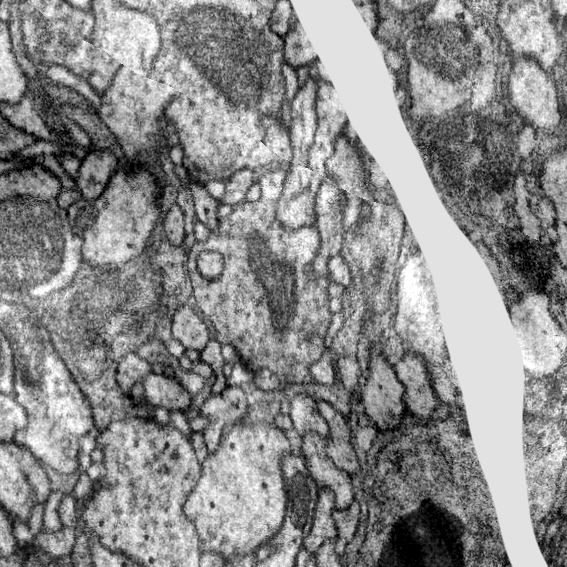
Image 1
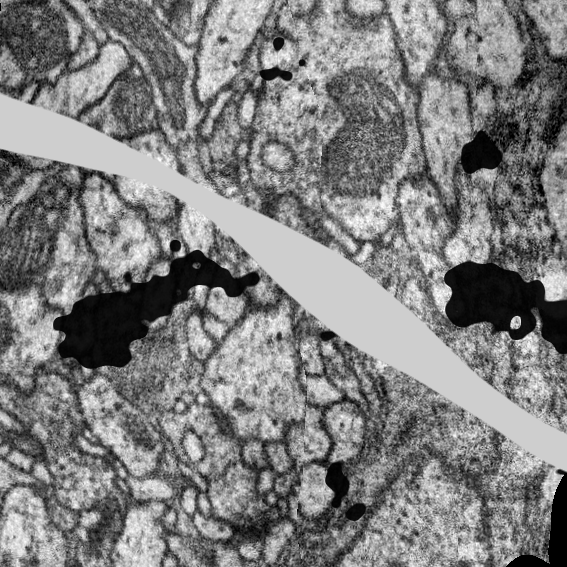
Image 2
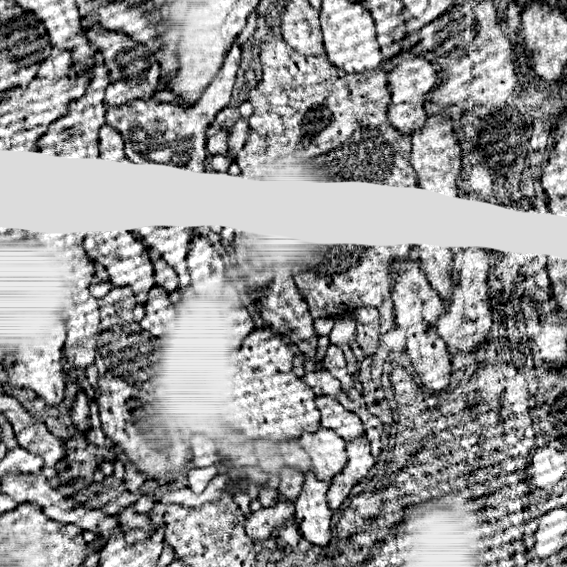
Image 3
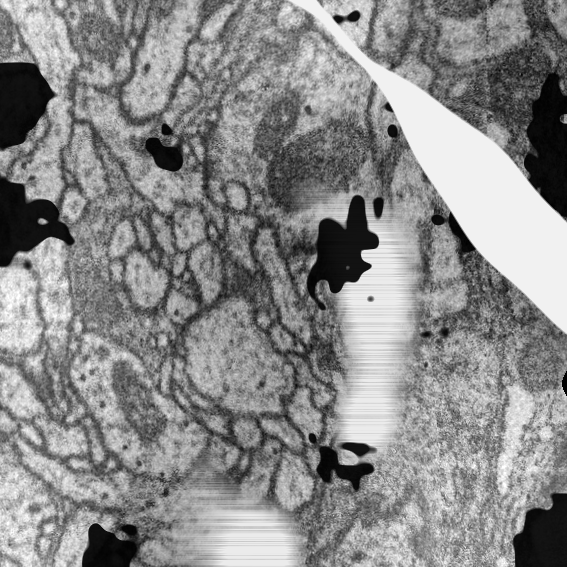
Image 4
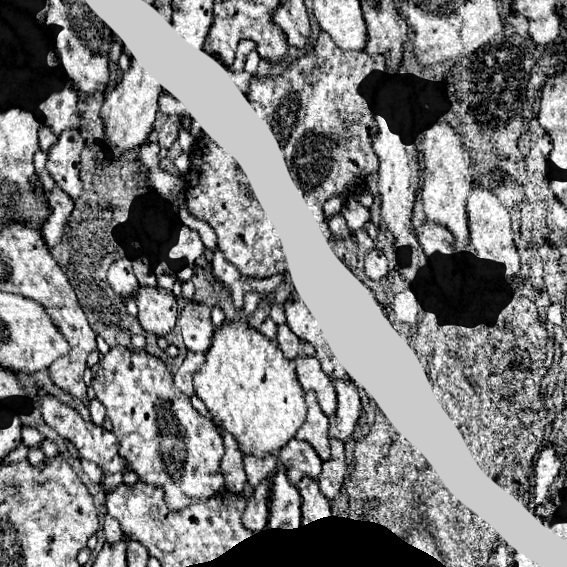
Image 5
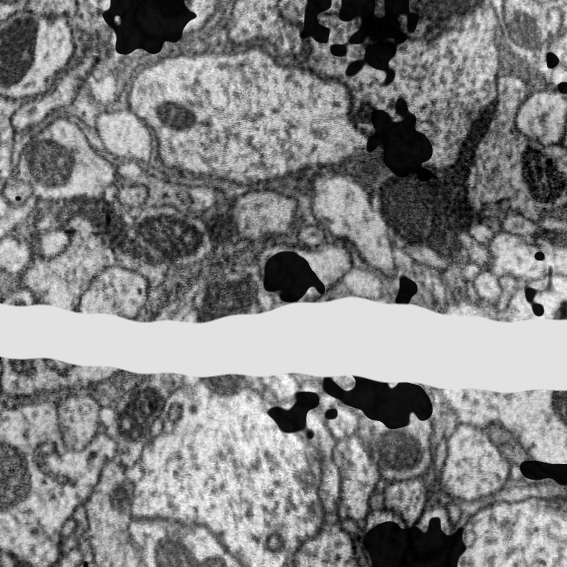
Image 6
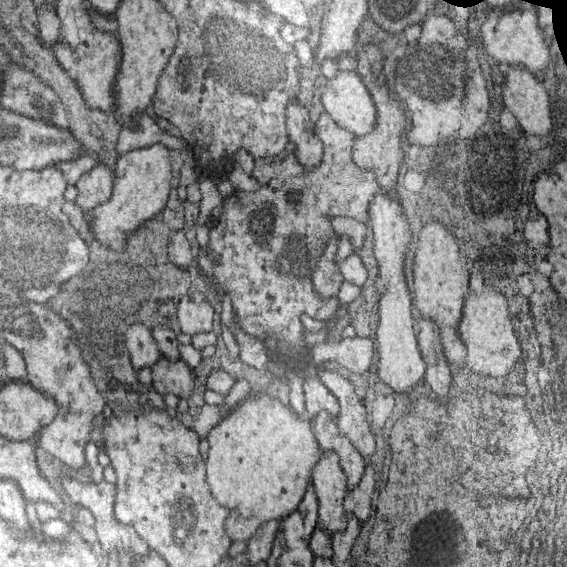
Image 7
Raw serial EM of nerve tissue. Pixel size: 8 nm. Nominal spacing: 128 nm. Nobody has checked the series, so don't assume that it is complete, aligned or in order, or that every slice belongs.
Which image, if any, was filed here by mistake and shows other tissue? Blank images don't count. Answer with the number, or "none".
6

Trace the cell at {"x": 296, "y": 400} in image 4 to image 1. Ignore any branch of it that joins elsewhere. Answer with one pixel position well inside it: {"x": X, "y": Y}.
{"x": 323, "y": 529}

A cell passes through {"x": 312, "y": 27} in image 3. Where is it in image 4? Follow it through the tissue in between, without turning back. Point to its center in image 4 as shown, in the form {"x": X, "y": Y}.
{"x": 292, "y": 14}

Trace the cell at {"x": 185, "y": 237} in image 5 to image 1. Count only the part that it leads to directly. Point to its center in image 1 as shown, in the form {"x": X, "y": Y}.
{"x": 190, "y": 331}

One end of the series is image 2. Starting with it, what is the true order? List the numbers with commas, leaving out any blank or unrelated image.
2, 3, 4, 5, 7, 1

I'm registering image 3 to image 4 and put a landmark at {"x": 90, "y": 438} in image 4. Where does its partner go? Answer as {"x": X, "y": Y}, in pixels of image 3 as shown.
{"x": 118, "y": 487}

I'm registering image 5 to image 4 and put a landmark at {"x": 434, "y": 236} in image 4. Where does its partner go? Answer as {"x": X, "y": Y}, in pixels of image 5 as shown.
{"x": 471, "y": 185}

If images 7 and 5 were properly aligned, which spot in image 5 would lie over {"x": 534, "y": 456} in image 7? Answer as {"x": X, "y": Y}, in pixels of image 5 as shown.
{"x": 547, "y": 372}

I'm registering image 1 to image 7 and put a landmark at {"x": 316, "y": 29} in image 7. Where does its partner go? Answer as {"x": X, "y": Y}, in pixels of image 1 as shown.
{"x": 289, "y": 17}

